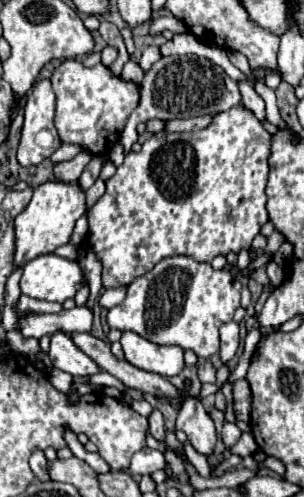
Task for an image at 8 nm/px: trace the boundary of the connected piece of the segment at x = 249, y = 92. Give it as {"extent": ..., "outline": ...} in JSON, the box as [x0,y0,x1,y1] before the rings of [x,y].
{"extent":[238,80,264,120],"outline":[[[238,80],[238,88],[240,88],[240,94],[242,94],[242,104],[252,110],[256,114],[256,118],[264,120],[264,100],[254,92],[254,88],[244,82],[244,80]]]}

